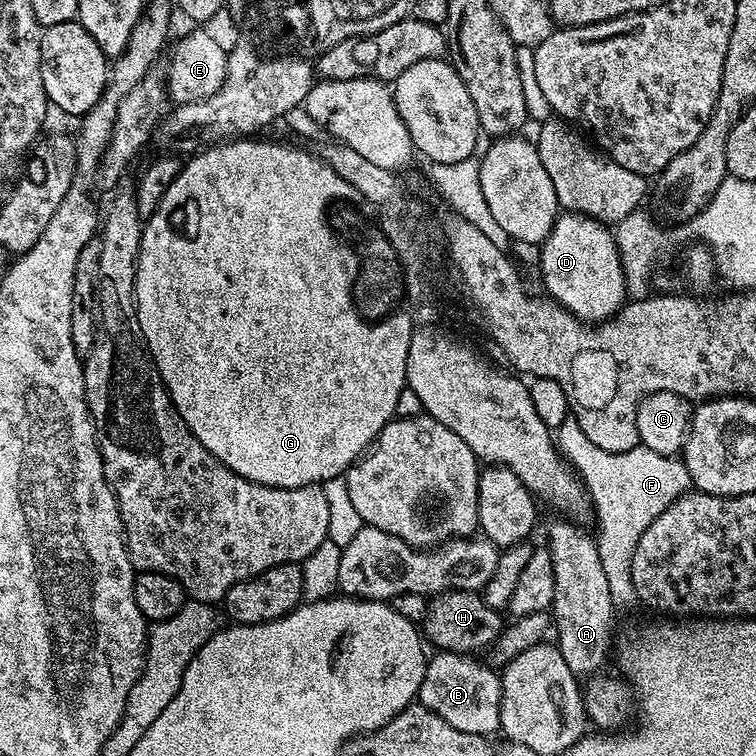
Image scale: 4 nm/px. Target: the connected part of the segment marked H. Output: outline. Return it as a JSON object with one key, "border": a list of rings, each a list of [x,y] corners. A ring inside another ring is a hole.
{"border":[[[441,592],[431,597],[428,612],[422,625],[423,635],[433,649],[461,654],[476,654],[476,651],[491,648],[492,643],[500,637],[506,627],[497,609],[488,607],[480,592]]]}

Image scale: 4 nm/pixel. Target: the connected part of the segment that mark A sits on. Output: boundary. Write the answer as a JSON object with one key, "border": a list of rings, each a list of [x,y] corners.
{"border":[[[556,518],[548,528],[548,557],[552,559],[554,570],[554,598],[550,609],[554,621],[554,643],[560,649],[562,658],[566,658],[566,666],[577,678],[591,678],[601,671],[600,668],[608,660],[608,651],[612,648],[612,599],[610,586],[606,586],[606,574],[602,571],[602,558],[598,558],[596,541],[591,535],[587,536],[579,523],[568,518]]]}

